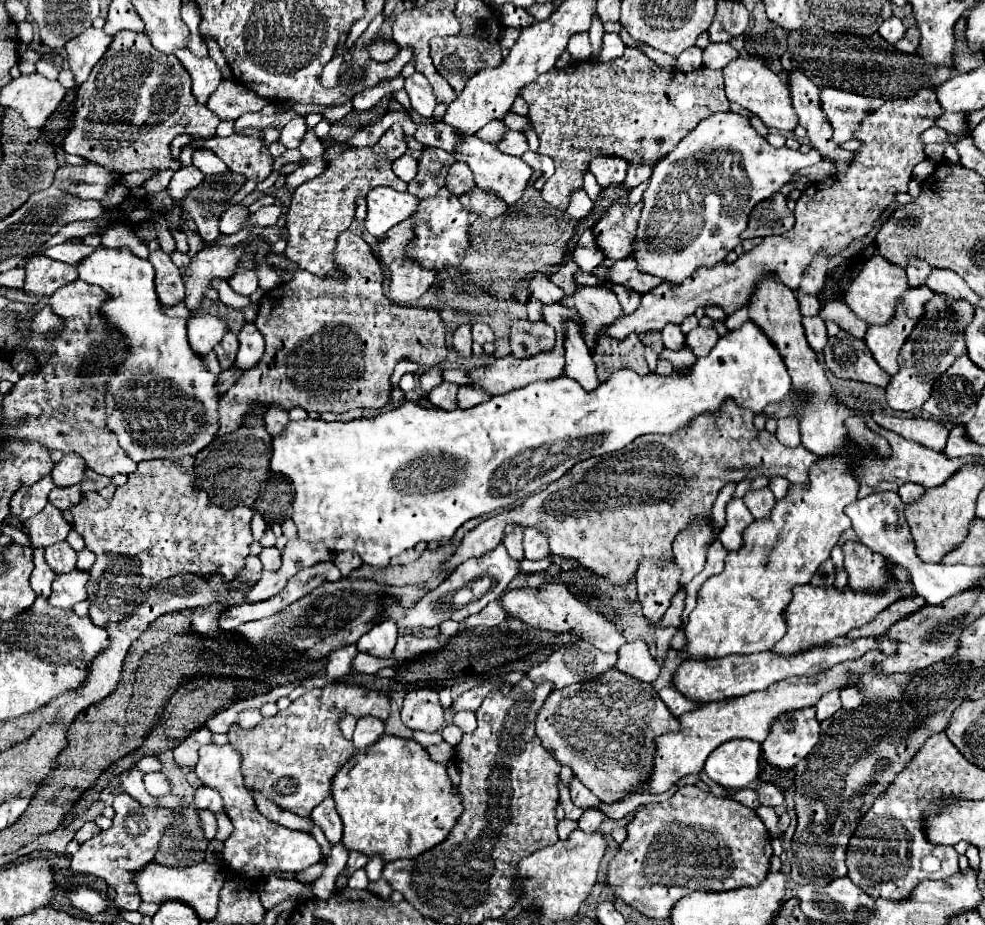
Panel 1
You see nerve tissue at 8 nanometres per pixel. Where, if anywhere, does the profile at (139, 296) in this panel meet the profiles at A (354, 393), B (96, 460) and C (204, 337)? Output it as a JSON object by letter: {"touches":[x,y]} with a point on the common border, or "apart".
{"A":{"touches":[217,416]},"B":{"touches":[116,369]},"C":{"touches":[190,343]}}

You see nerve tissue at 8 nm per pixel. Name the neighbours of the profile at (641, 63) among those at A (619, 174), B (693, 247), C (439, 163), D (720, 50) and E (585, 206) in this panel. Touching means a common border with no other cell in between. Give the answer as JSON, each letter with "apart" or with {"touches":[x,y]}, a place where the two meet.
{"A":{"touches":[607,156]},"B":{"touches":[692,130]},"C":"apart","D":{"touches":[712,68]},"E":{"touches":[572,195]}}

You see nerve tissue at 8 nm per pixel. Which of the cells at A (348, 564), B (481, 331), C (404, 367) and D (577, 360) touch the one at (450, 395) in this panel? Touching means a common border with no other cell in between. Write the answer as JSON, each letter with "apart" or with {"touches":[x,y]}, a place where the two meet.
{"A":"apart","B":"apart","C":"apart","D":"apart"}

